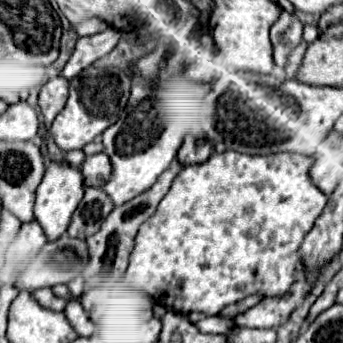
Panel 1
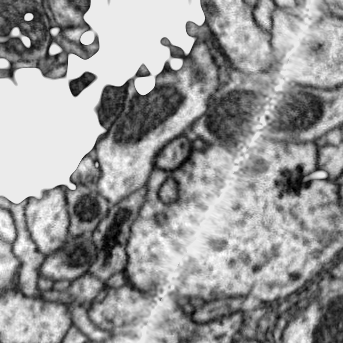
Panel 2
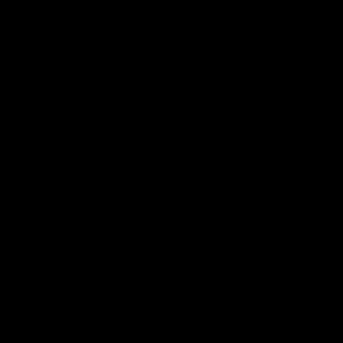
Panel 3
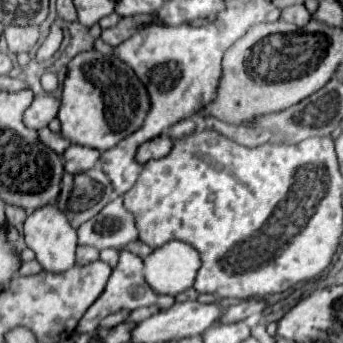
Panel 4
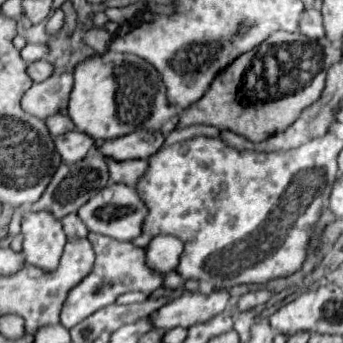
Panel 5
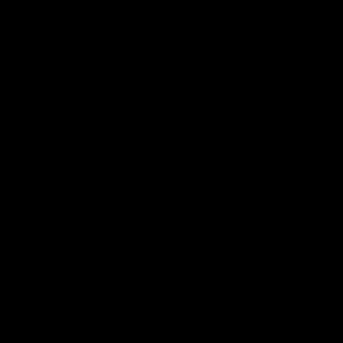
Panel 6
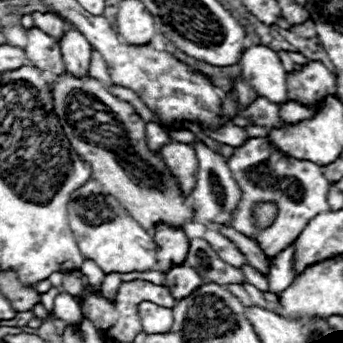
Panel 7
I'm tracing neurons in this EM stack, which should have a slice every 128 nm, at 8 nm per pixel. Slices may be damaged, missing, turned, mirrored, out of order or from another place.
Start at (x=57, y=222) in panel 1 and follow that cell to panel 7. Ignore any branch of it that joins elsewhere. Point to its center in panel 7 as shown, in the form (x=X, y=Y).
(x=328, y=234)

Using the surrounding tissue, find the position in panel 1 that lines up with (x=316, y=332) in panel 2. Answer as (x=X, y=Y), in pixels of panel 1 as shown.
(x=318, y=342)

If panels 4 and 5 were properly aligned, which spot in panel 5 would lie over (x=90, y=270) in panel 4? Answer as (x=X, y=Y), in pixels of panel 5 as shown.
(x=80, y=260)

